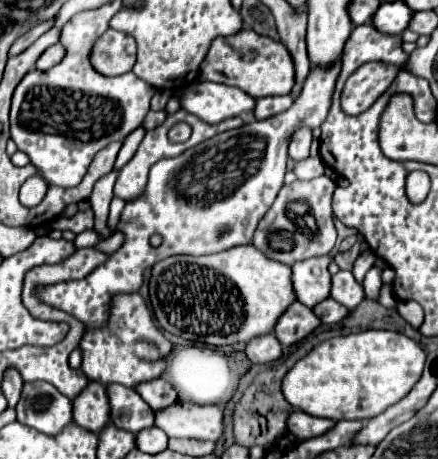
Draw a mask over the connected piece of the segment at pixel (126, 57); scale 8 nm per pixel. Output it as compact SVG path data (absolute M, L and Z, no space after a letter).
M107 29L91 49L91 65L97 73L113 77L123 75L133 69L135 65L135 39L123 31Z

